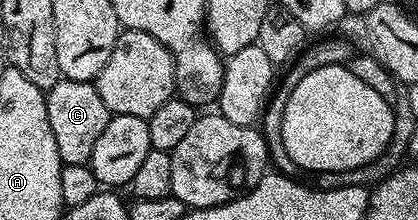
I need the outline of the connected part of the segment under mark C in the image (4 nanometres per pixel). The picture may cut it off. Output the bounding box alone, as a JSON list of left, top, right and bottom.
[45,80,111,165]

